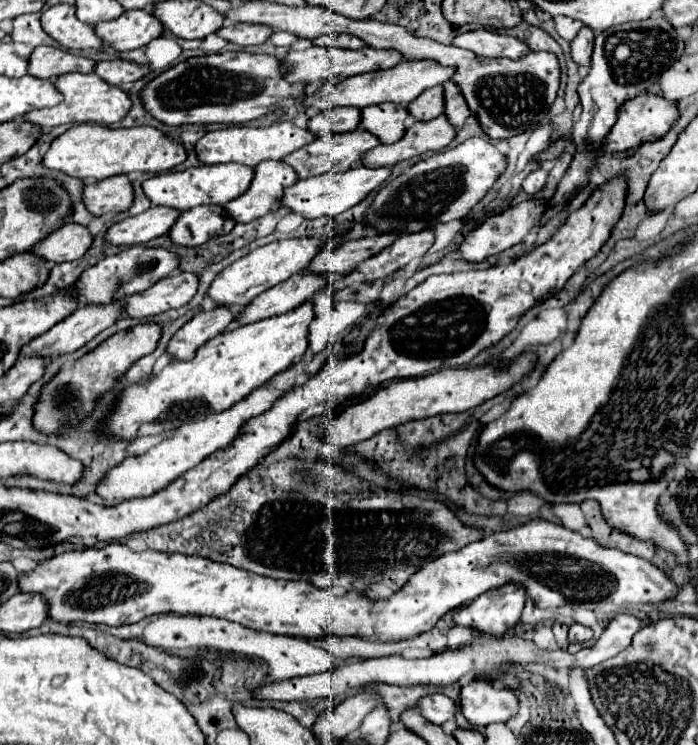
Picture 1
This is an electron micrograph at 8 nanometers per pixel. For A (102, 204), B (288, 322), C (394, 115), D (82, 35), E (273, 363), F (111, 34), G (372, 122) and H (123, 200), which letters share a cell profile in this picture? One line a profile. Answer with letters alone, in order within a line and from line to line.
A H
B E
C G
D
F

